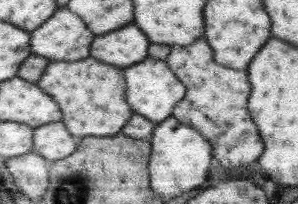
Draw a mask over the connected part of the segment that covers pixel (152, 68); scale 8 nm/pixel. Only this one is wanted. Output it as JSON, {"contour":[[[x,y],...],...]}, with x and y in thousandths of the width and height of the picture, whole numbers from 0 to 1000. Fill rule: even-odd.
{"contour":[[[497,270],[480,299],[433,324],[419,348],[423,495],[436,505],[450,559],[487,569],[510,598],[557,593],[584,554],[587,520],[624,471],[628,426],[617,422],[617,402],[550,294],[517,289]]]}

